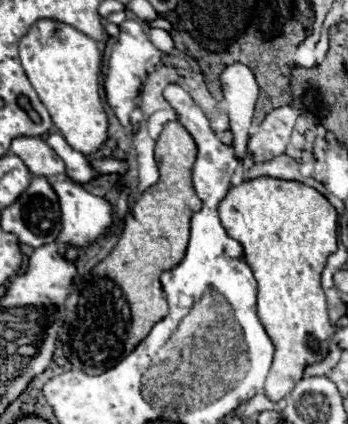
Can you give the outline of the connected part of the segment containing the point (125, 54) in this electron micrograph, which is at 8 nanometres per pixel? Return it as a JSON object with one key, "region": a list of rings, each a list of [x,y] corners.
{"region":[[[127,19],[119,25],[119,29],[121,29],[121,35],[119,35],[117,43],[113,45],[113,51],[109,55],[109,73],[105,79],[105,93],[107,93],[107,103],[115,111],[119,123],[129,125],[129,115],[135,109],[133,95],[143,85],[143,77],[147,73],[145,67],[147,67],[147,63],[159,63],[161,53],[153,43],[149,43],[149,37],[145,35],[145,29],[141,23]]]}

